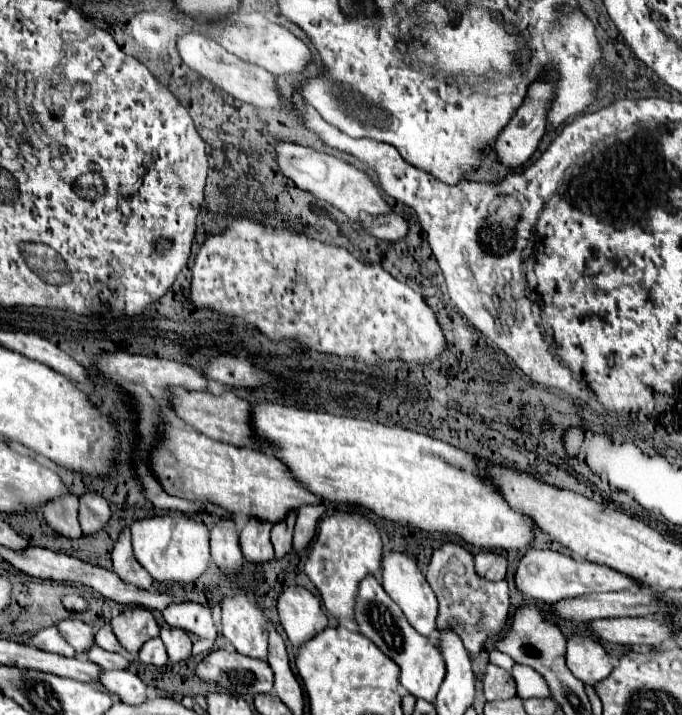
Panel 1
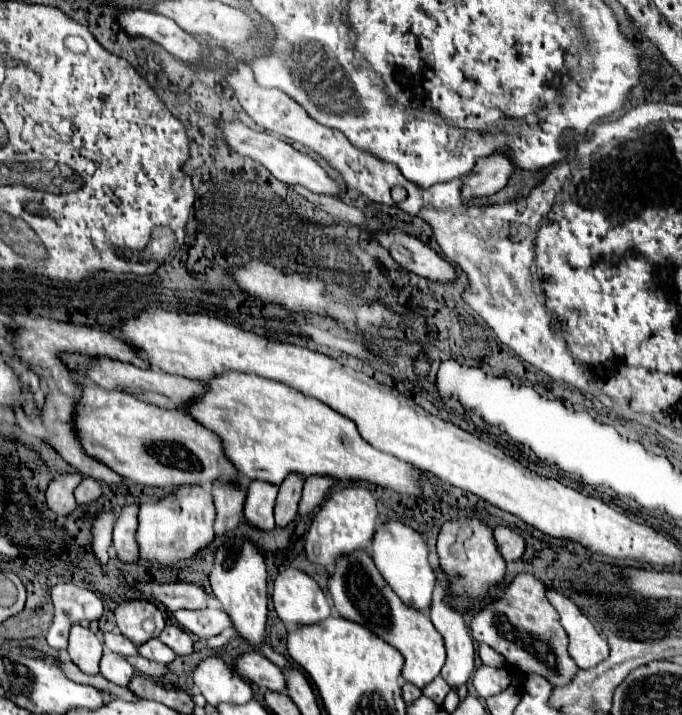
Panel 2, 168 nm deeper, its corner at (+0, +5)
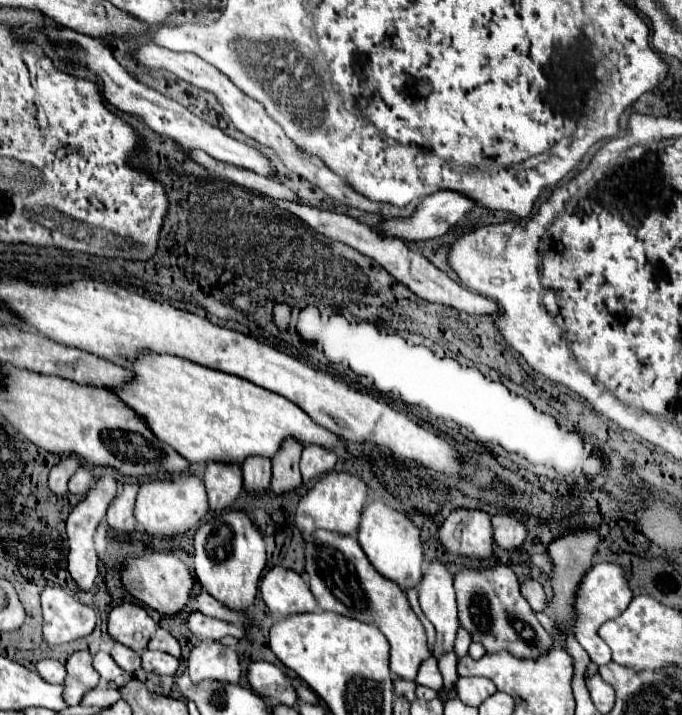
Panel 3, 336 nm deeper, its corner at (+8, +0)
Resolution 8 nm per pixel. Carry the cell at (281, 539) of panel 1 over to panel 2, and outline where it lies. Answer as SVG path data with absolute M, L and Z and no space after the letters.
M288 474L286 480L280 484L280 492L276 498L276 526L284 528L294 520L302 496L302 486L304 476L300 474Z

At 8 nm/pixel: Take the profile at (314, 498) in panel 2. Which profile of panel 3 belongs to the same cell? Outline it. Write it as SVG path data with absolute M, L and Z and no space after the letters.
M306 447L302 451L302 461L300 461L300 473L302 473L302 483L308 485L320 477L324 477L326 473L330 473L334 469L338 461L338 455L334 451L322 449L322 447Z

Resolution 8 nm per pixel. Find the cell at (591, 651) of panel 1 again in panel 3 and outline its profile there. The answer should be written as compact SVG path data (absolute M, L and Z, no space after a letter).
M530 579L530 581L526 581L524 585L522 585L522 595L524 595L524 599L530 603L530 607L534 609L534 611L544 611L546 609L546 605L548 605L548 601L550 601L550 595L544 591L544 587L538 583L538 581L534 581L534 579Z

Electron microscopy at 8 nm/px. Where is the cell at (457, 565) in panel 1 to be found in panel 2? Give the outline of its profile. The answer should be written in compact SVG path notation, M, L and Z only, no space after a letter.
M460 518L446 522L440 528L438 536L438 556L440 566L452 584L452 592L456 596L452 602L458 610L482 600L490 588L498 586L504 580L506 562L498 552L492 528L478 518Z

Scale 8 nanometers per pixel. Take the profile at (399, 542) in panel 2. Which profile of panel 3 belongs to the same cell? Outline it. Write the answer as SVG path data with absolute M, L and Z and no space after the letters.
M370 503L360 521L360 531L358 531L358 543L364 549L366 557L374 565L374 569L384 575L386 579L394 581L402 591L412 589L418 585L424 577L424 555L422 555L422 541L420 541L420 531L412 525L408 517L402 513L396 513L394 509L386 507L384 503Z

